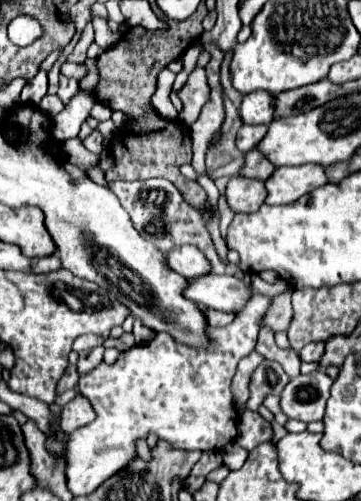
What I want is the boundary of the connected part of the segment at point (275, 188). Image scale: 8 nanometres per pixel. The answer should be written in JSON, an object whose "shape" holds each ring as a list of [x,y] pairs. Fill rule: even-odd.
{"shape":[[[298,165],[298,167],[276,167],[272,177],[266,181],[268,205],[286,205],[294,203],[302,195],[310,193],[316,187],[326,185],[326,173],[324,167],[318,165]]]}

